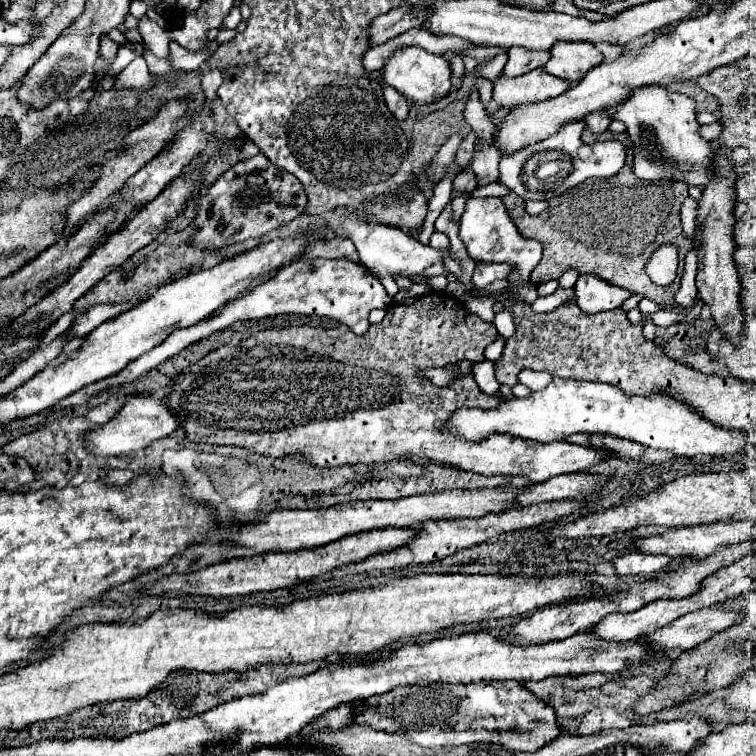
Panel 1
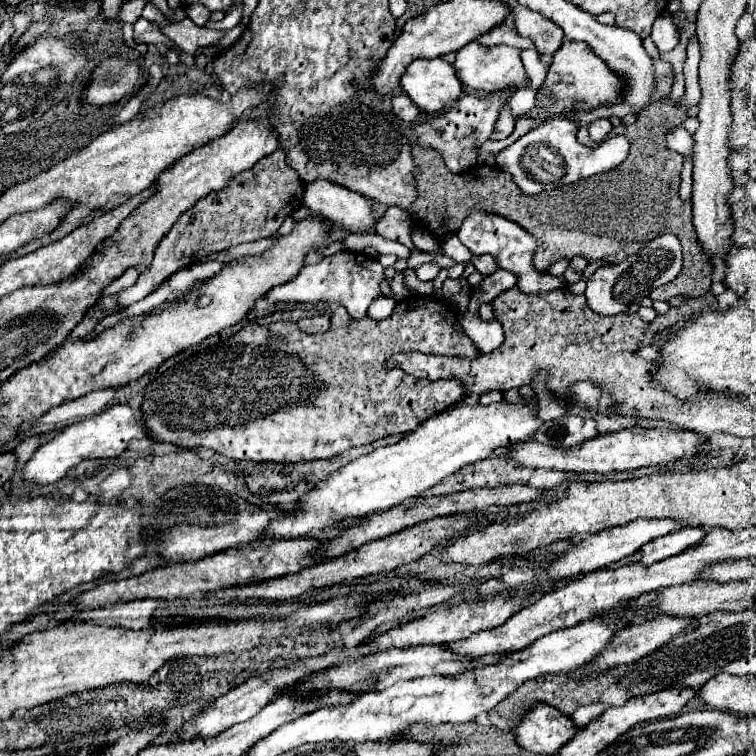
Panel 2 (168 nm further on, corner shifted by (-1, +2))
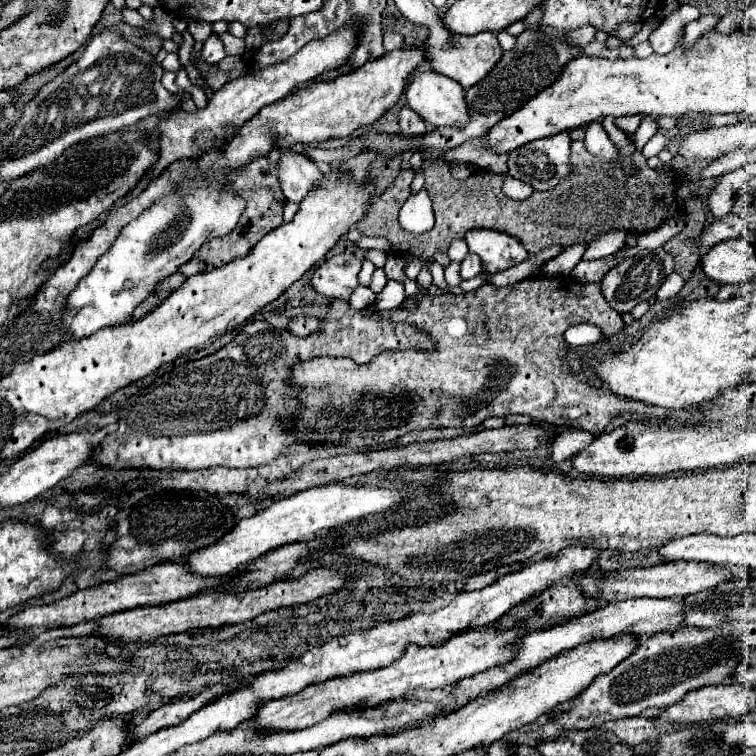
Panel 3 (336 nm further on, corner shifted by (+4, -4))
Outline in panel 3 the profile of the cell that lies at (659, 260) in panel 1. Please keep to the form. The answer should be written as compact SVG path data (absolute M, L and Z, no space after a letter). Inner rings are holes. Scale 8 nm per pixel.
M658 248L658 250L642 250L640 254L620 262L616 268L612 268L600 288L602 288L602 296L606 298L606 302L620 314L624 312L630 312L634 306L638 306L640 302L646 302L648 298L652 298L658 288L664 284L664 280L674 272L674 258L664 252L664 248ZM616 288L618 288L618 296L616 296Z

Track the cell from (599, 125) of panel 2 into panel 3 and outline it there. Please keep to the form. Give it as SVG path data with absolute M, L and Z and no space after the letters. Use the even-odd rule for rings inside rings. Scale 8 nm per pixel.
M592 122L586 128L586 140L584 140L584 144L586 144L586 150L592 156L600 158L600 160L604 160L604 158L618 160L618 148L610 142L610 138L608 138L608 134L602 128L600 122Z

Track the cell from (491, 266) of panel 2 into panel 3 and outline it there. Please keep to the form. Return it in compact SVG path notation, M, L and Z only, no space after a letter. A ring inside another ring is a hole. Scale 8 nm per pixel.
M468 254L462 262L460 262L460 278L462 280L468 280L468 278L474 278L478 274L482 274L484 268L480 264L480 258L474 256L474 254Z

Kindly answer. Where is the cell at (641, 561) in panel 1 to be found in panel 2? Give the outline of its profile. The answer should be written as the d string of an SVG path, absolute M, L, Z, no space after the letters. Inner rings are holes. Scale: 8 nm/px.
M683 528L683 530L677 530L673 534L655 538L655 542L647 542L641 548L641 560L639 560L639 564L651 566L651 564L661 562L661 560L665 560L669 556L681 554L683 550L687 550L693 544L701 542L703 536L705 536L705 530L701 530L701 528Z

